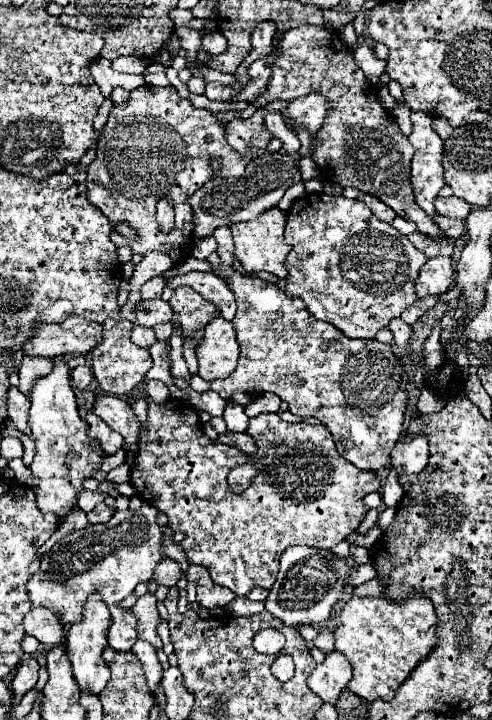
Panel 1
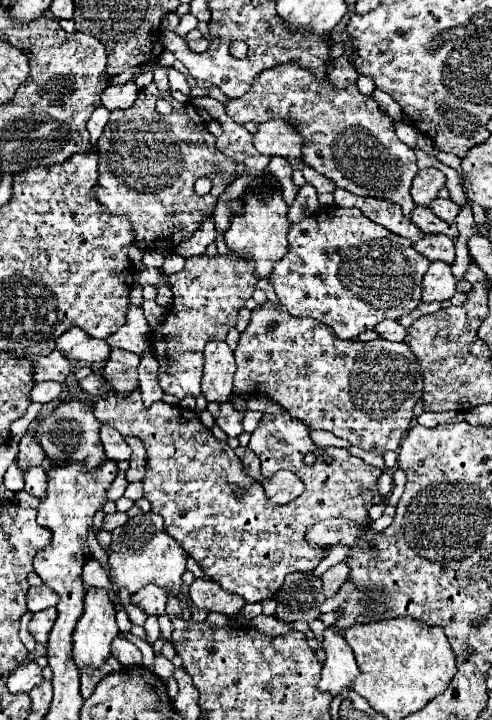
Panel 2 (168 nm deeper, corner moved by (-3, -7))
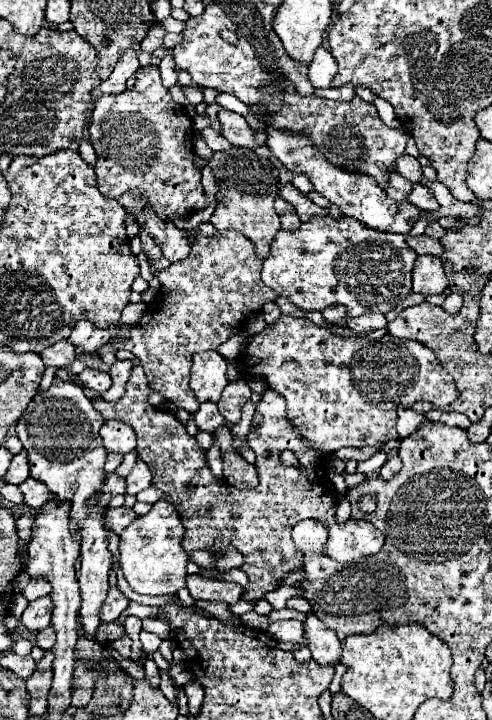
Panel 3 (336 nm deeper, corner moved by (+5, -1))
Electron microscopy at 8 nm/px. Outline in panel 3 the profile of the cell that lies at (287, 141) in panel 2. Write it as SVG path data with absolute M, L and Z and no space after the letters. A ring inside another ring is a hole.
M220 110L218 120L222 124L222 134L234 146L244 146L244 148L252 148L252 150L266 146L266 130L262 128L262 130L254 132L244 116L234 114L230 110Z

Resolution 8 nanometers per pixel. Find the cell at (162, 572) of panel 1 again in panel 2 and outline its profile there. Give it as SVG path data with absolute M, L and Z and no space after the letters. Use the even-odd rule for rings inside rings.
M146 586L138 594L130 594L130 602L134 606L138 606L140 610L144 610L148 616L164 614L166 600L168 600L168 596L158 586Z

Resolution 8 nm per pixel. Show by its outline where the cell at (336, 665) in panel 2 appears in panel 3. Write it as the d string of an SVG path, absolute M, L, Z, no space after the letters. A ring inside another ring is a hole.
M308 614L304 622L304 636L308 640L308 648L312 650L312 658L320 666L336 666L342 656L342 644L336 634L326 628L314 614Z

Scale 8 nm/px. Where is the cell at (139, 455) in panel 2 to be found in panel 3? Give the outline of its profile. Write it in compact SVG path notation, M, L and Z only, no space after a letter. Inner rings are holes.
M136 460L130 476L126 478L126 494L138 494L140 490L148 488L152 482L152 472L148 466L144 466L142 460Z

